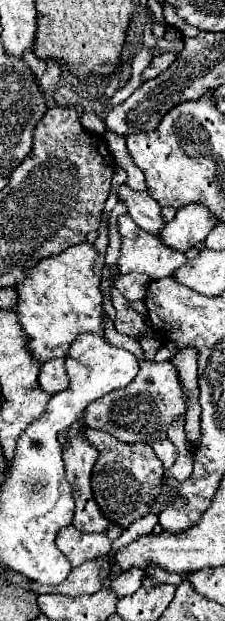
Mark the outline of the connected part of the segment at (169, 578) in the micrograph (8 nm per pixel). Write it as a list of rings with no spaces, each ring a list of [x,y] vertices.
[[[151,564],[148,568],[148,574],[159,583],[174,584],[176,586],[180,585],[184,580],[187,579],[185,574],[173,574],[168,573],[164,569]]]

